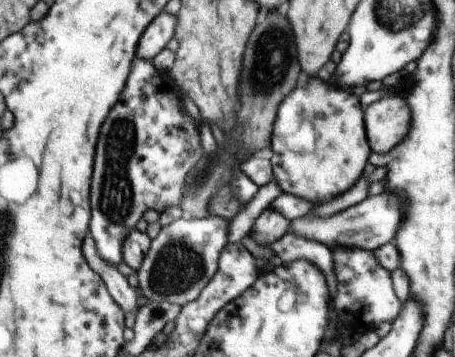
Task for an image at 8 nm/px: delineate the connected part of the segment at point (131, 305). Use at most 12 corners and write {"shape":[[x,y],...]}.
{"shape":[[84,238],[81,252],[123,312],[136,314],[141,300],[116,266]]}

